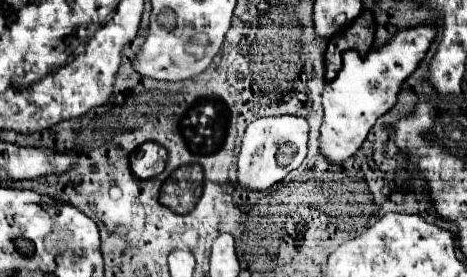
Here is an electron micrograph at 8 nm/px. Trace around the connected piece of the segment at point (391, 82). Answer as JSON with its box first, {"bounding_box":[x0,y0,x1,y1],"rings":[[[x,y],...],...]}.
{"bounding_box":[321,23,435,163],"rings":[[[421,23],[417,27],[395,33],[389,39],[389,45],[373,49],[365,57],[359,57],[353,51],[345,53],[341,73],[333,81],[329,81],[323,91],[325,119],[321,125],[321,153],[327,161],[343,163],[361,147],[375,121],[397,103],[403,81],[411,77],[411,73],[423,61],[435,35],[435,25]]]}

